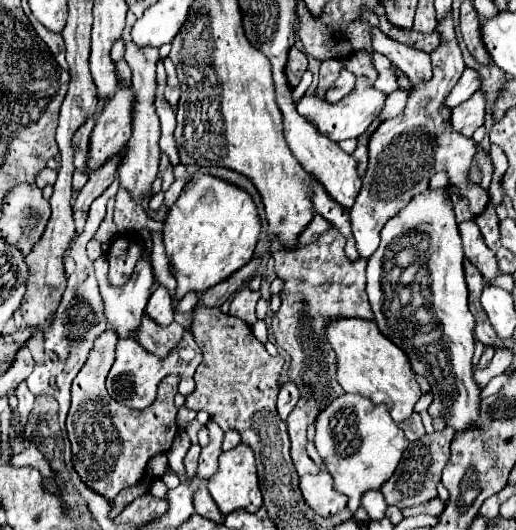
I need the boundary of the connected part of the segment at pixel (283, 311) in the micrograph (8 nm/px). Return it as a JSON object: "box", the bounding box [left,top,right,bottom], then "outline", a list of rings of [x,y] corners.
{"box":[271,226,373,476],"outline":[[[331,226],[315,244],[295,248],[291,252],[273,252],[275,272],[283,280],[281,308],[273,316],[271,330],[277,344],[291,356],[289,378],[301,386],[301,400],[287,418],[291,438],[291,458],[299,476],[317,474],[317,464],[305,454],[307,424],[315,422],[315,416],[339,394],[345,394],[335,378],[335,352],[327,344],[325,324],[333,318],[365,318],[373,320],[373,312],[365,294],[365,258],[351,262],[345,252],[345,238]]]}

